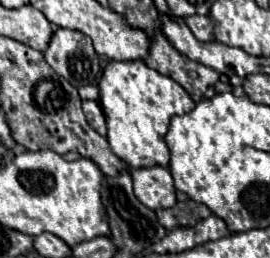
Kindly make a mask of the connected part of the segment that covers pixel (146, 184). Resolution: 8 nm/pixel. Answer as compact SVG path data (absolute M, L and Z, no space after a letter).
M161 166L135 168L131 170L131 178L133 178L135 196L139 196L139 200L147 204L147 208L151 210L171 208L177 202L173 178L167 168Z

